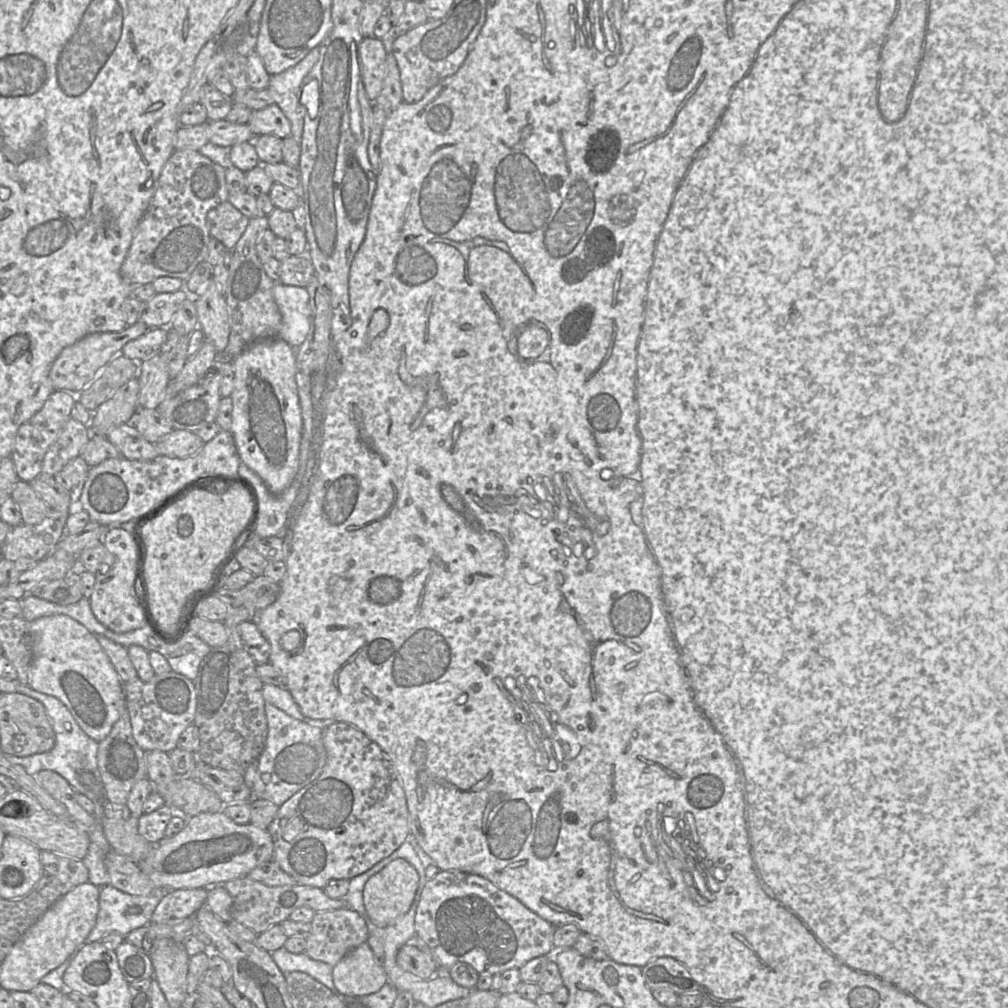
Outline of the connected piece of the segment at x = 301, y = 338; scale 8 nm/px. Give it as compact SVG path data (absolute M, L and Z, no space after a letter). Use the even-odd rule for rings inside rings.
M275 282L272 294L281 314L277 337L298 348L305 341L312 324L308 291L304 287Z

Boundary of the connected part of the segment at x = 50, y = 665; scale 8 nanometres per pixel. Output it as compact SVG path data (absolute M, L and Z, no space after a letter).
M54 614L27 622L32 662L28 685L59 699L79 727L101 742L126 709L124 684L97 640L85 626L70 616Z

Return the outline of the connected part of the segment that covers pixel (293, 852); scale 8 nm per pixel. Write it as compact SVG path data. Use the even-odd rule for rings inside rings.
M331 723L323 729L327 762L318 778L279 806L267 828L274 844L273 859L297 884L323 889L333 879L361 875L390 856L410 834L409 811L399 776L382 749L350 723Z

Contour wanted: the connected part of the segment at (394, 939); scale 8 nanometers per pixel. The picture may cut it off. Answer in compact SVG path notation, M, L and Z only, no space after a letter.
M415 904L410 910L397 918L386 927L376 926L370 917L363 917L370 935L377 937L382 943L385 951L383 967L388 981L394 985L394 980L399 978L403 972L397 964L396 958L400 948L409 943L415 936Z

